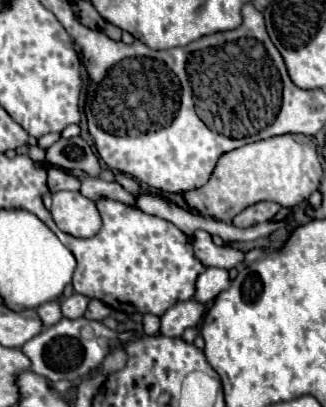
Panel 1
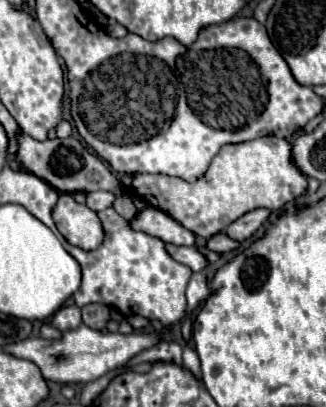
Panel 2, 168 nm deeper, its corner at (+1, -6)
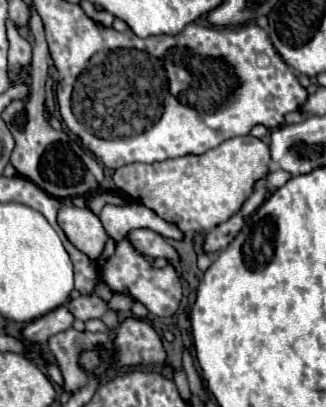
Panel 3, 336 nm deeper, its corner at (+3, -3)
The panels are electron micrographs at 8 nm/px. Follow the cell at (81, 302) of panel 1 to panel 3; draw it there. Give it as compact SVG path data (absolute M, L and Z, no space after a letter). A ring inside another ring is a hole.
M62 305L62 307L46 313L46 315L42 315L40 319L30 321L20 331L20 335L22 335L22 339L26 343L38 343L40 345L40 343L46 343L52 335L56 335L56 333L66 331L68 327L72 327L72 321L74 321L72 313L68 311L68 307Z

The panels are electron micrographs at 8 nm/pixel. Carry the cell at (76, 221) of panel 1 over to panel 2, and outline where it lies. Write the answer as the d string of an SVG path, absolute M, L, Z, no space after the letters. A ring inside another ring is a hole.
M62 192L54 210L52 218L56 222L58 232L74 246L84 250L94 250L102 244L104 232L96 212L92 212L86 204L80 204L72 198L72 194Z

